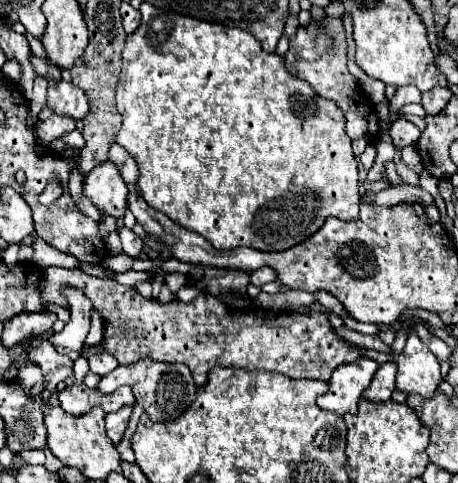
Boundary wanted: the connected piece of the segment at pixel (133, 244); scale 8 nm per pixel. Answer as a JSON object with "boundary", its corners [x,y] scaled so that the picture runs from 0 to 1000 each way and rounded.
{"boundary":[[[277,468],[255,472],[255,484],[260,484],[264,501],[269,501],[269,522],[282,526],[286,534],[295,534],[312,518],[312,497],[286,472],[277,472]]]}

